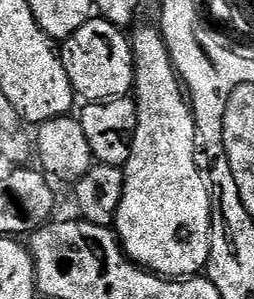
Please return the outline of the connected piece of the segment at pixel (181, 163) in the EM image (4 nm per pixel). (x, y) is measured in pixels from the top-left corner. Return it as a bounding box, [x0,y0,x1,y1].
[115,26,213,279]

